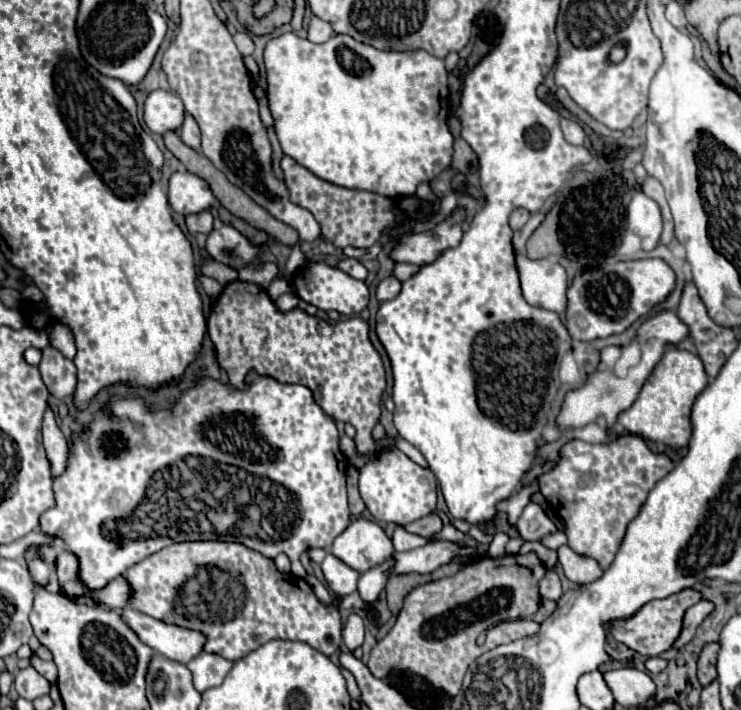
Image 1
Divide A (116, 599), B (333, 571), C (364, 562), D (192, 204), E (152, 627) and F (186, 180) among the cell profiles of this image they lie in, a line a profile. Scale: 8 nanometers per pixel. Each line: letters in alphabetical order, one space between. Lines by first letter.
A
B
C
D F
E

